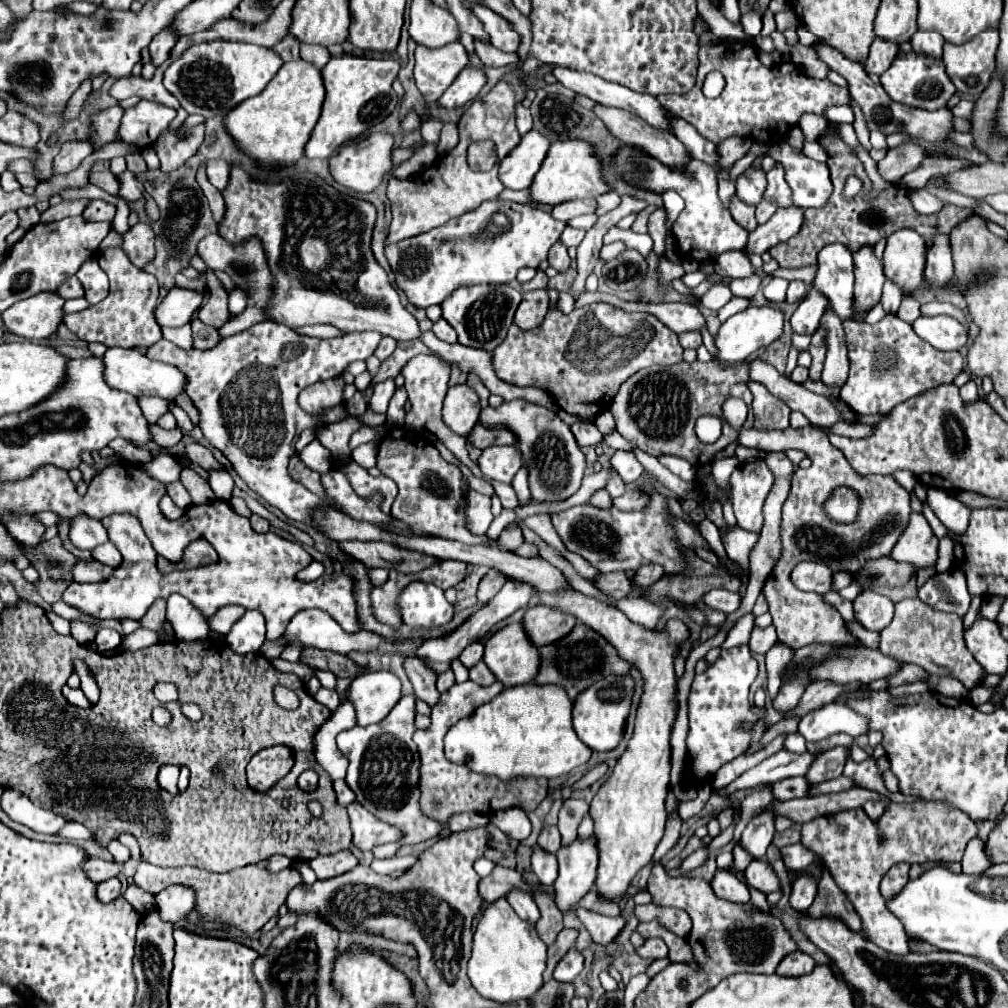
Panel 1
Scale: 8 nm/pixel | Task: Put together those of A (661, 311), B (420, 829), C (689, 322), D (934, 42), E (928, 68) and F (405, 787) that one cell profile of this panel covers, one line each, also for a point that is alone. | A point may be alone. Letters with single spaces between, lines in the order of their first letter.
A C
B F
D
E

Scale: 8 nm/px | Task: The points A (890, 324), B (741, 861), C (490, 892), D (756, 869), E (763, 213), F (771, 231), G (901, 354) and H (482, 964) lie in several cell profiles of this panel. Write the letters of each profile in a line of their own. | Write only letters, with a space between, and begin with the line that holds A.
A G
B
C
D
E
F
H

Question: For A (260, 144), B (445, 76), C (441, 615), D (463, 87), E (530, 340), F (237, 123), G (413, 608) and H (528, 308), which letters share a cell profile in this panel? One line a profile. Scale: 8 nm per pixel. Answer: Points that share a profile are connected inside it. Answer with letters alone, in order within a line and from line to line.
A F
B
C G
D
E
H

